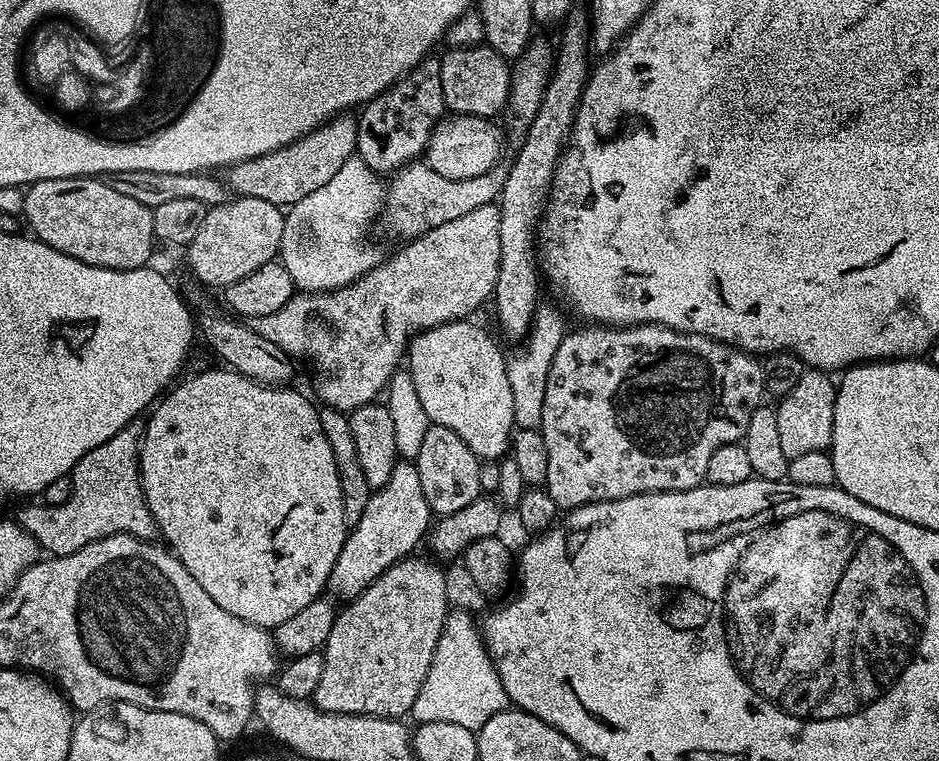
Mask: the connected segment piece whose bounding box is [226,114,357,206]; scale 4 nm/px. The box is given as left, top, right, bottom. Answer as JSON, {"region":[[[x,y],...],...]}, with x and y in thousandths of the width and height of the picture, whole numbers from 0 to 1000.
{"region":[[[375,150],[355,152],[348,163],[342,163],[311,189],[284,200],[274,210],[246,217],[241,226],[241,240],[252,259],[279,260],[295,271],[309,271],[339,250],[339,244],[347,244],[364,223],[364,213],[379,198],[379,160],[380,154]]]}

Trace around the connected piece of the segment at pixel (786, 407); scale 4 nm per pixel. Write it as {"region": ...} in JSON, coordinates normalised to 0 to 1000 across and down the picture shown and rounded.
{"region":[[[862,482],[839,516],[825,532],[829,549],[829,577],[833,580],[833,591],[842,602],[850,597],[858,597],[862,591],[876,594],[885,590],[886,572],[888,570],[888,528],[890,527],[891,506],[885,499],[881,488]]]}

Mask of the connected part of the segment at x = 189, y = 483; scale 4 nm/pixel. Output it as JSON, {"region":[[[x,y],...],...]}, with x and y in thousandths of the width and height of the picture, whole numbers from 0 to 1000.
{"region":[[[233,482],[204,494],[201,499],[193,498],[178,516],[180,520],[176,519],[161,537],[157,548],[158,558],[154,556],[151,562],[149,637],[173,710],[175,704],[174,714],[178,716],[183,729],[194,739],[202,760],[207,760],[207,765],[211,765],[211,770],[215,770],[215,775],[219,775],[219,781],[224,781],[224,786],[228,786],[228,791],[232,791],[236,802],[249,807],[249,812],[258,812],[258,817],[266,817],[276,825],[292,828],[300,817],[313,812],[313,807],[317,807],[335,788],[342,787],[343,779],[348,774],[349,761],[368,706],[360,612],[354,587],[343,565],[335,530],[332,532],[322,516],[307,510],[311,507],[291,507],[262,497],[257,489],[248,489],[242,482]]]}

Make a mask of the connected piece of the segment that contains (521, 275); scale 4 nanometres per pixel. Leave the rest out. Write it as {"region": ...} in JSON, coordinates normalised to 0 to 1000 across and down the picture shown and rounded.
{"region":[[[611,8],[597,33],[596,58],[590,71],[589,99],[585,101],[570,158],[562,167],[557,192],[542,217],[540,237],[530,259],[531,289],[531,357],[525,384],[526,402],[534,431],[553,444],[561,443],[568,427],[573,402],[573,342],[570,334],[571,306],[578,285],[579,269],[587,251],[595,205],[608,180],[613,142],[628,97],[626,68],[629,59],[629,22],[622,9]]]}

